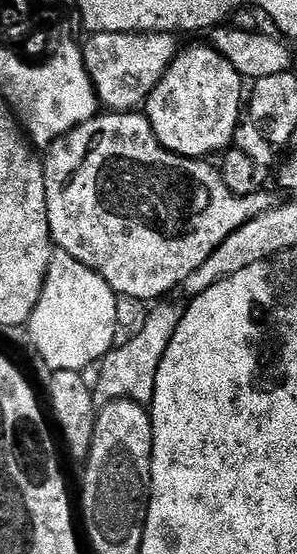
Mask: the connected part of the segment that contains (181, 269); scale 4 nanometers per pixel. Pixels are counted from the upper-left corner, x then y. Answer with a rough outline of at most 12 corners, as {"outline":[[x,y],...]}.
{"outline":[[139,111],[43,161],[52,242],[155,303],[249,219]]}

